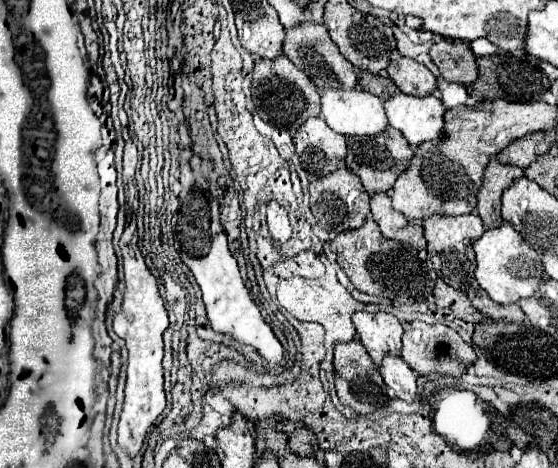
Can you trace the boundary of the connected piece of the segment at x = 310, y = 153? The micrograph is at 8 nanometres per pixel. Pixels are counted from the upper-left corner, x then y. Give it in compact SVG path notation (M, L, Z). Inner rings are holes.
M321 116L309 118L293 136L301 168L311 176L325 176L343 166L347 142L343 134L333 132Z

